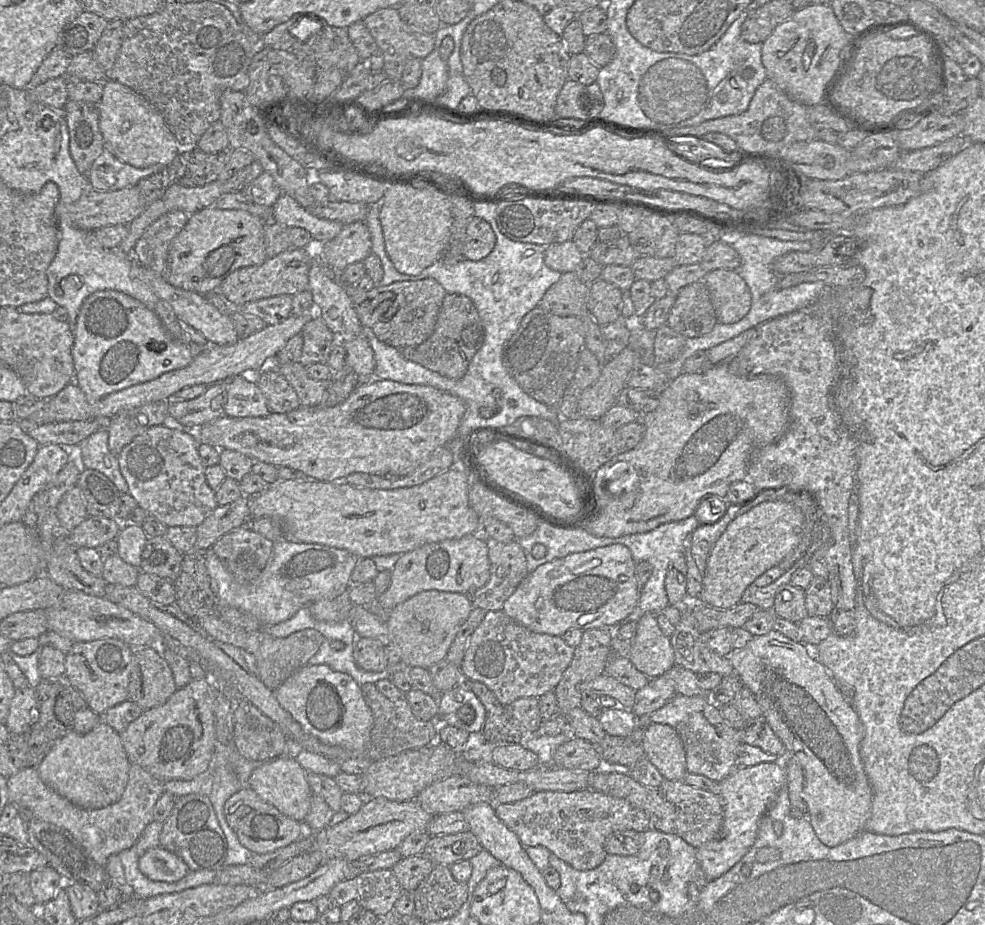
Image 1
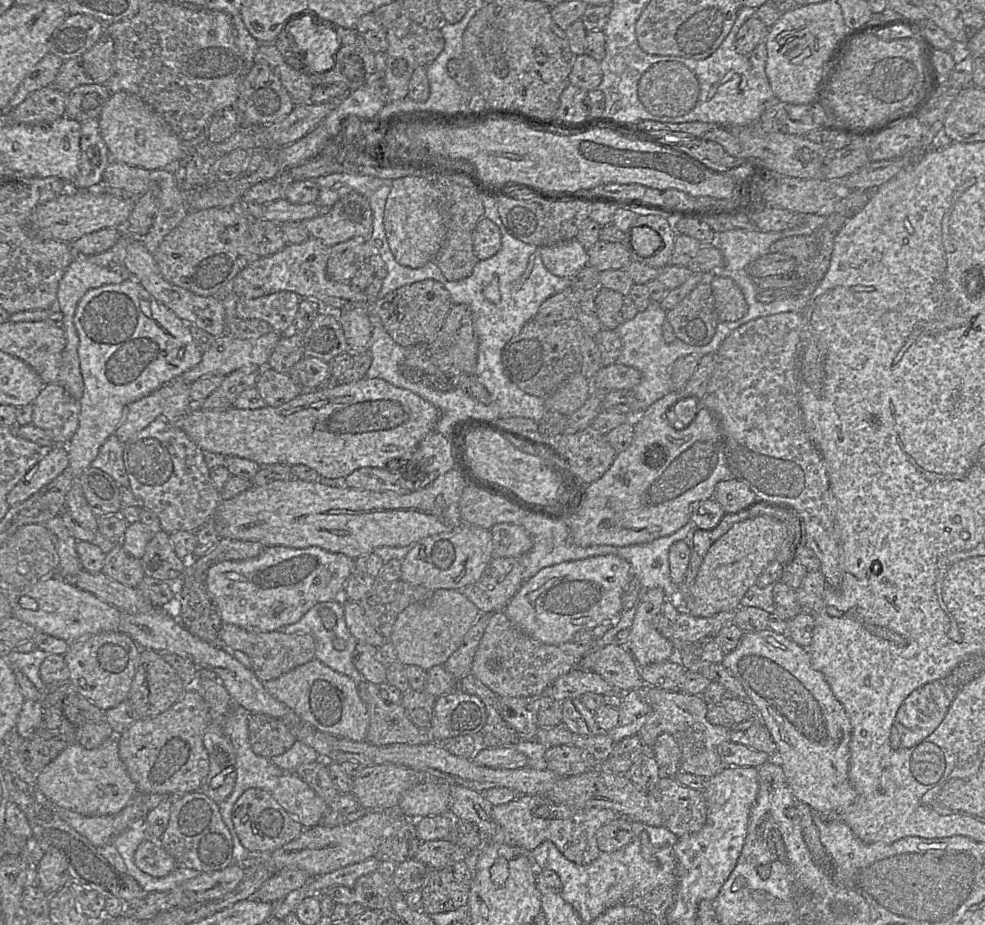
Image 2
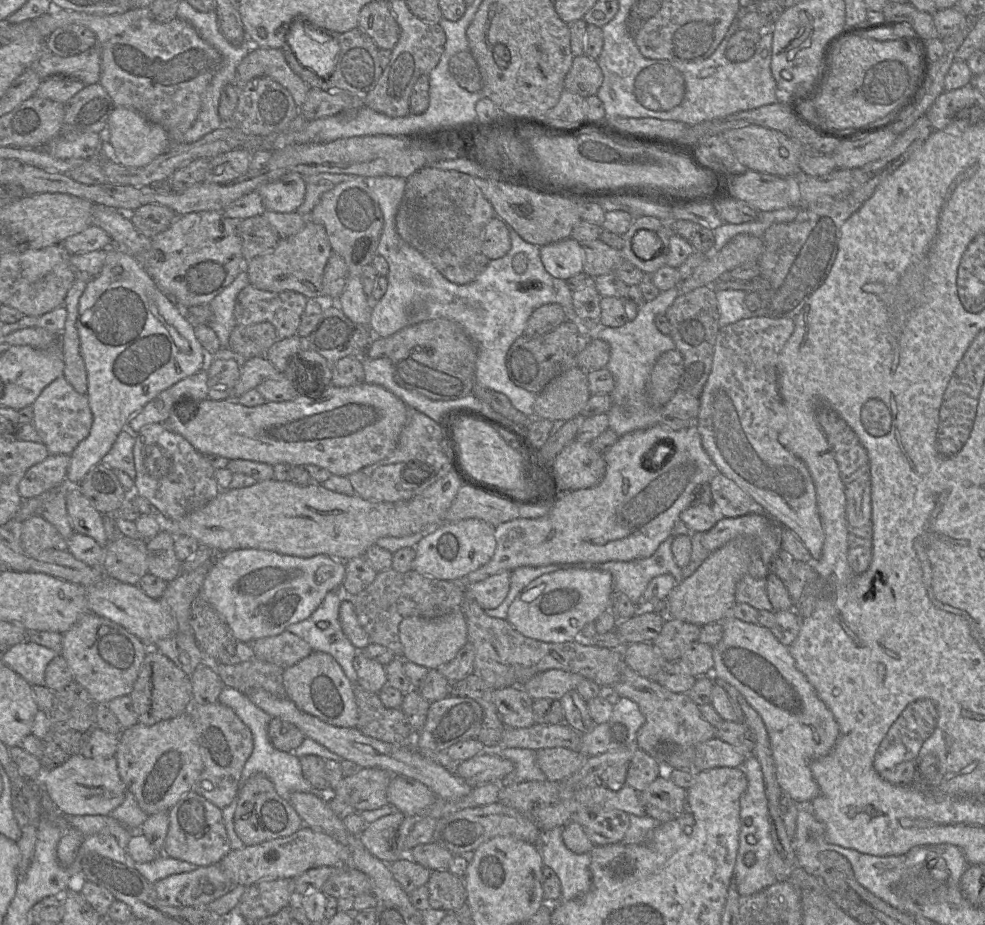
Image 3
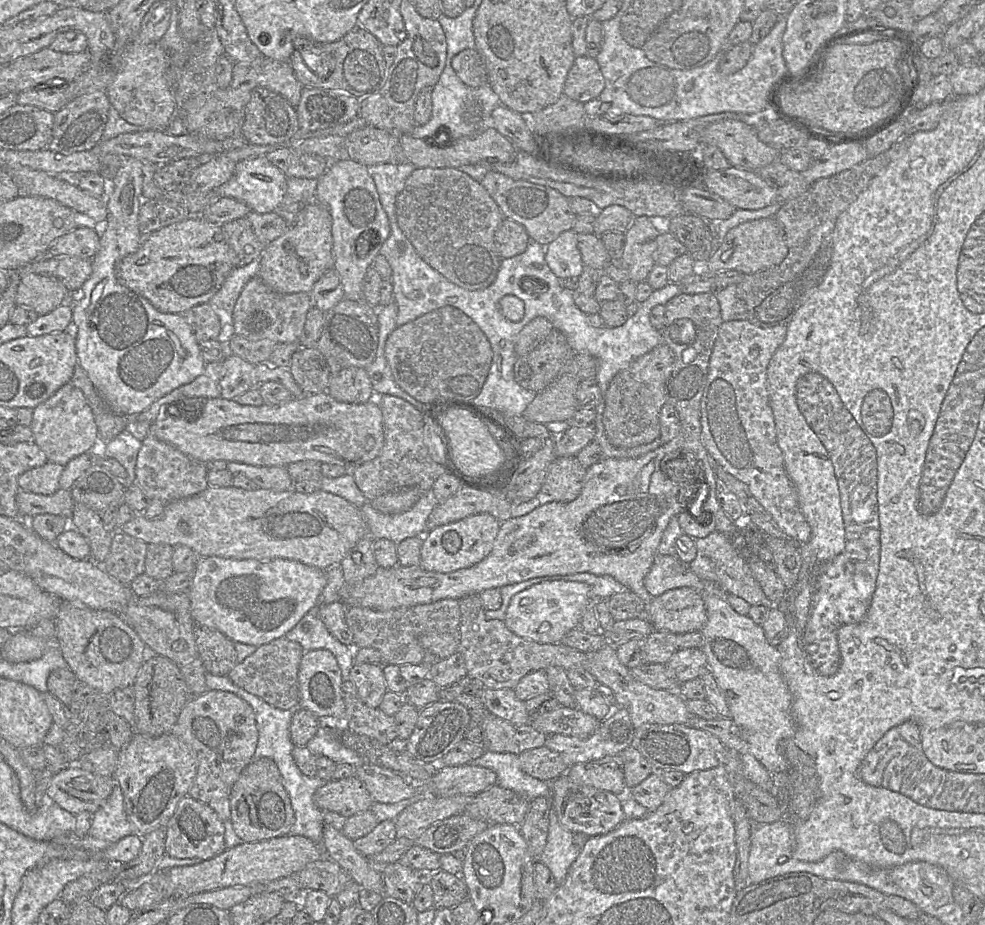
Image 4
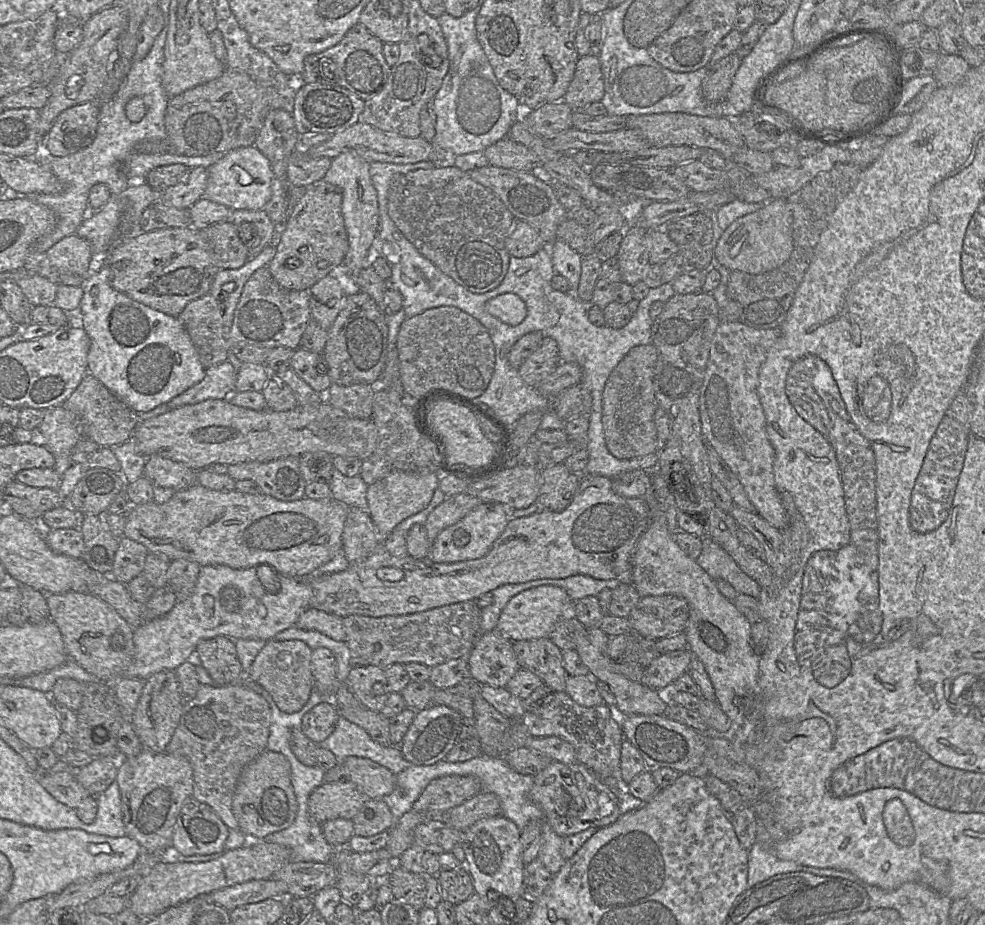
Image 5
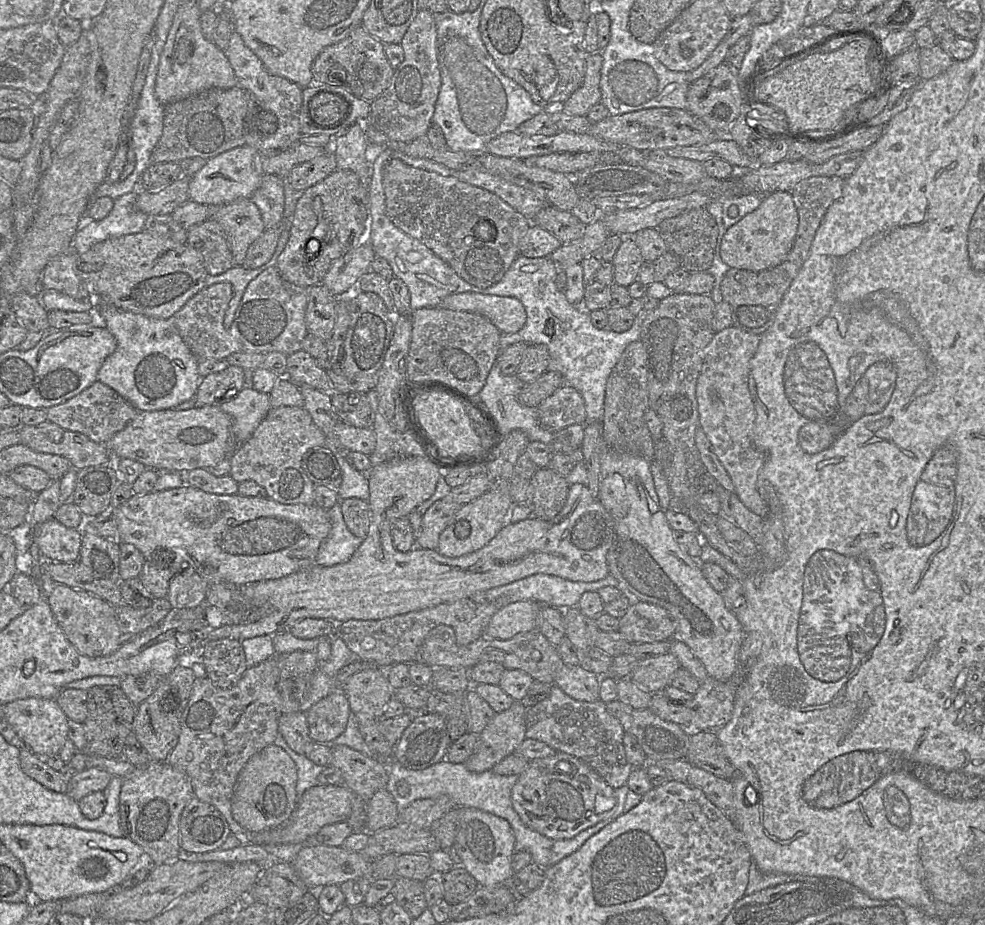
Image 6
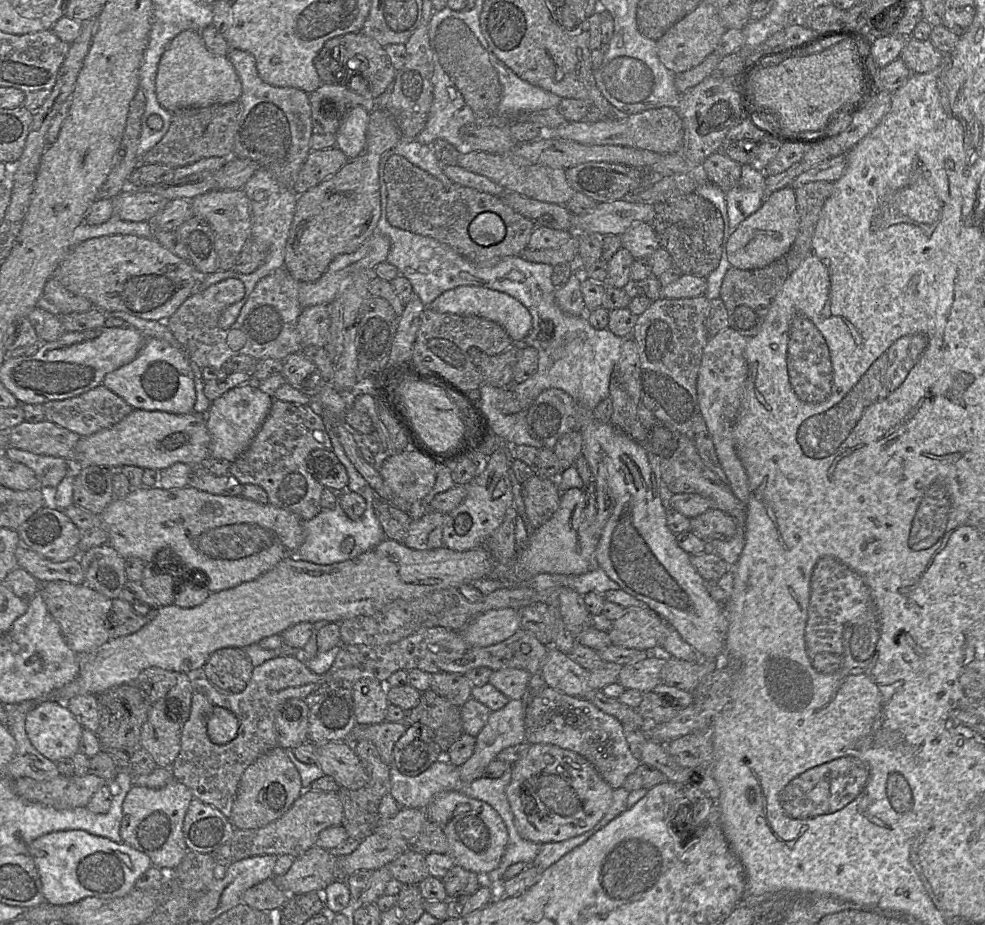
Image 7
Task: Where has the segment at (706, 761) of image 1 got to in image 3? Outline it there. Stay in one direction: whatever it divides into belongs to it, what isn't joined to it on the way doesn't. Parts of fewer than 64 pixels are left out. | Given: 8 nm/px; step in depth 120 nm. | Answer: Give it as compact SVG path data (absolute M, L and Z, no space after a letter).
M625 663L613 688L620 697L638 704L645 716L645 723L637 733L636 746L654 758L658 747L663 743L680 747L696 746L715 737L716 727L703 718L699 706L687 693L672 692L658 682L640 676Z

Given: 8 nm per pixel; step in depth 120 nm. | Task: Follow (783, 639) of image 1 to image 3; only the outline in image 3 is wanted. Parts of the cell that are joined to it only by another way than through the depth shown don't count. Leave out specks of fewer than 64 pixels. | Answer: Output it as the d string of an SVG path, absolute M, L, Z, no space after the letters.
M732 614L720 622L723 626L723 636L712 647L712 676L715 680L725 681L735 687L762 718L770 740L777 781L783 793L798 803L811 802L820 790L812 776L810 764L814 759L829 754L839 735L839 726L833 713L819 698L805 675L798 670L789 648L779 642L771 629L758 623L743 622Z

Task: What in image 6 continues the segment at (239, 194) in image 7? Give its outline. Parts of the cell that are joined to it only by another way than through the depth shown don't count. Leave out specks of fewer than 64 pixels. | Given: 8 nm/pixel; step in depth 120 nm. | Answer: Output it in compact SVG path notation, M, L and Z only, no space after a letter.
M241 198L231 203L213 207L210 219L218 222L225 232L227 243L232 254L233 267L242 265L249 246L266 230L260 210L248 198Z

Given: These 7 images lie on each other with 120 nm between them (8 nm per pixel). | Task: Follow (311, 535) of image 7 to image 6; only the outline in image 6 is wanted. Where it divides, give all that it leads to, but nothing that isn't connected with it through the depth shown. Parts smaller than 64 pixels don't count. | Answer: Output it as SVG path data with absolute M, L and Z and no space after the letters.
M340 502L327 510L331 530L327 538L322 542L315 563L323 567L347 562L363 542L363 539L356 537L347 528Z

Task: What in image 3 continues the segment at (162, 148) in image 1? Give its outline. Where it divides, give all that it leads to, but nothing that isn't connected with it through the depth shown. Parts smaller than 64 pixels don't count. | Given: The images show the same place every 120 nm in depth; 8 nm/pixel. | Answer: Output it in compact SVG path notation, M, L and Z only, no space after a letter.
M121 106L114 107L109 115L106 130L98 134L103 140L102 155L107 158L112 157L120 165L131 168L148 165L165 153L172 144L163 127L149 121L142 114Z

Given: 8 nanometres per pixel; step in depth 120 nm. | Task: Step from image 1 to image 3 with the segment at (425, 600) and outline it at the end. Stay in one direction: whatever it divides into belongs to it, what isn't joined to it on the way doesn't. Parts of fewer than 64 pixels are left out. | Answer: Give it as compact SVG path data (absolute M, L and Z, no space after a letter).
M461 609L433 619L408 617L399 625L399 637L403 646L402 659L428 668L437 669L450 662L458 651L468 643L466 618Z

